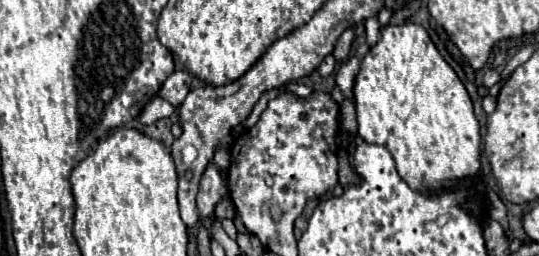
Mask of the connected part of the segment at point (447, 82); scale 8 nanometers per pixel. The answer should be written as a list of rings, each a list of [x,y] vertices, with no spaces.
[[[384,26],[378,42],[362,58],[352,92],[358,112],[358,136],[370,144],[386,146],[396,162],[398,174],[410,188],[434,192],[454,186],[458,178],[480,174],[480,126],[474,116],[473,103],[456,72],[436,50],[424,26]]]

